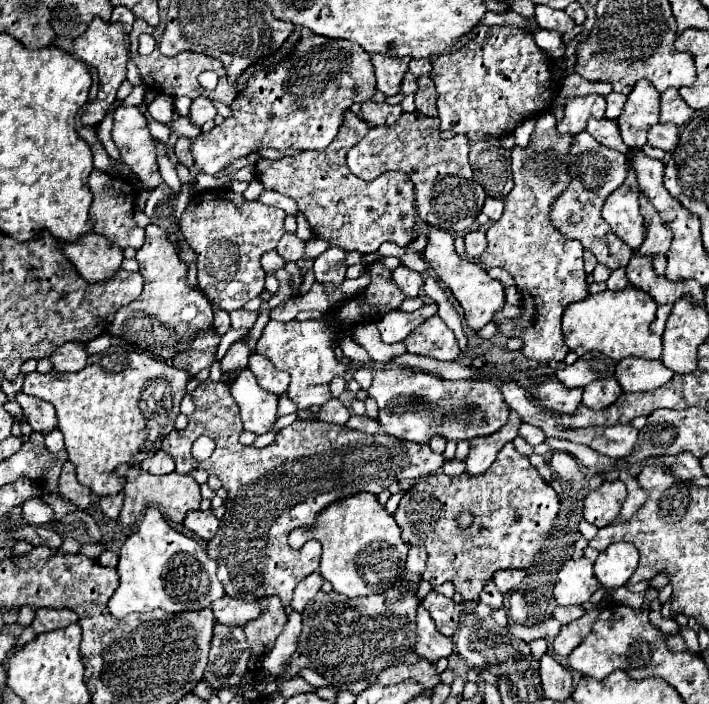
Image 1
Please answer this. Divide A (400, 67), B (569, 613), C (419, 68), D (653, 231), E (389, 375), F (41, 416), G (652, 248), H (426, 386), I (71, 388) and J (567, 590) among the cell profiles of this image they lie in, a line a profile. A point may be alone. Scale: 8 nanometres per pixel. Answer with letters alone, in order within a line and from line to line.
A
B
C
D G
E H
F
I
J

